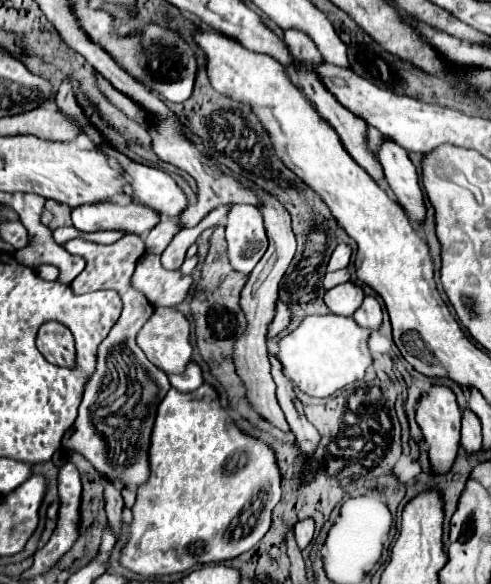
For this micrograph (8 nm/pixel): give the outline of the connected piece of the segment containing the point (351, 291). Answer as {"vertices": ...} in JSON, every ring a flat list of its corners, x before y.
{"vertices":[[352,281,342,283,338,287,332,287,324,295,326,307,336,315,346,315,346,317,354,315,354,311,362,305,362,299,364,299,362,287]]}

